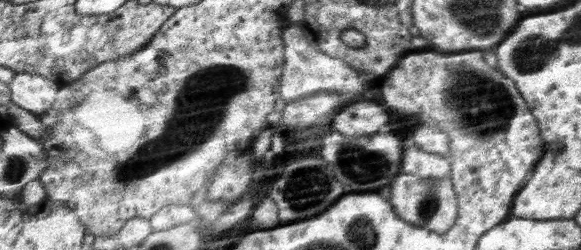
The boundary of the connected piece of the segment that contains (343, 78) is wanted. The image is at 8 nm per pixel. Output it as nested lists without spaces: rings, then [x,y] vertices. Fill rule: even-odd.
[[[291,23],[286,26],[284,32],[285,44],[285,72],[286,78],[281,80],[281,91],[279,95],[284,102],[294,102],[308,95],[316,95],[318,91],[336,92],[336,94],[360,94],[368,90],[368,84],[360,84],[358,72],[346,61],[338,57],[330,56],[318,50],[316,46],[310,46],[304,30],[301,26]]]

